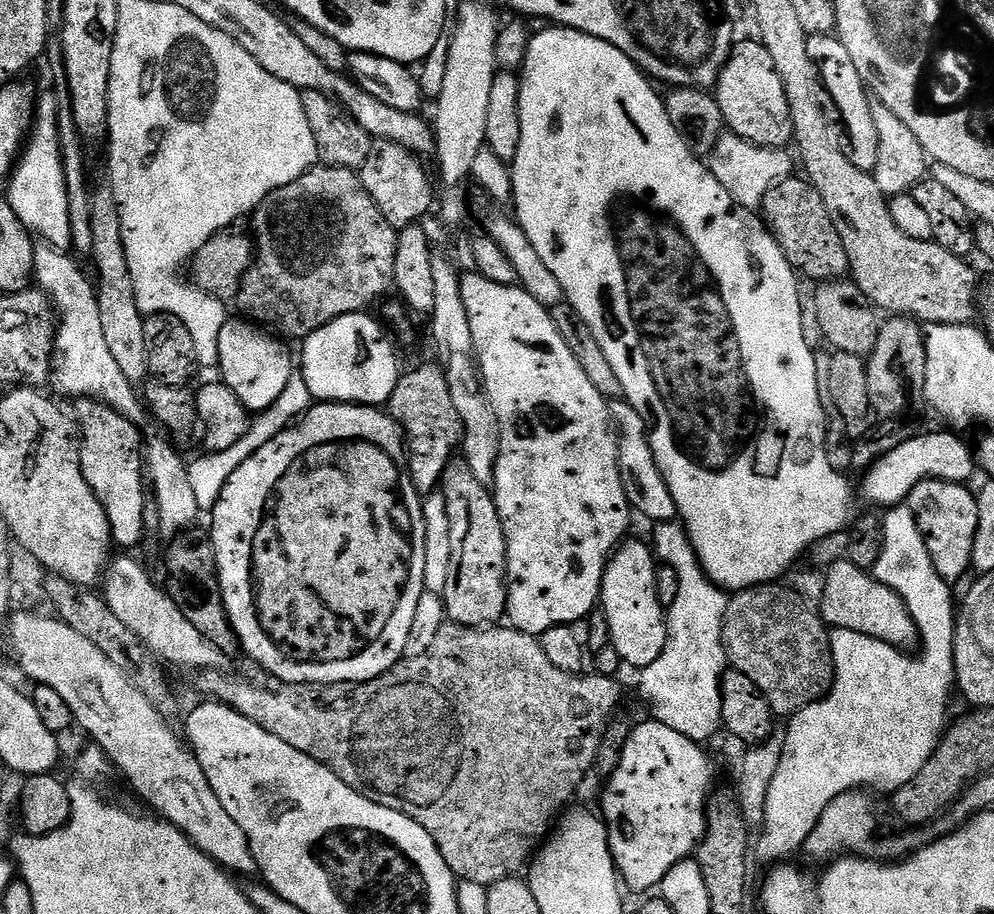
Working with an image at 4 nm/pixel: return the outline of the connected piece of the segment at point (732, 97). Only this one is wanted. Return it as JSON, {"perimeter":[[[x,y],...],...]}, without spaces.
{"perimeter":[[[759,39],[733,43],[732,52],[714,85],[714,95],[731,135],[760,148],[787,149],[793,143],[790,102],[786,102],[786,90],[782,78],[778,78],[778,70],[774,70],[770,50],[766,50]]]}

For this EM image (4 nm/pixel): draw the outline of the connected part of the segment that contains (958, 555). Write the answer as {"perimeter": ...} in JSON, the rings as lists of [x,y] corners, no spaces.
{"perimeter":[[[923,480],[908,495],[906,507],[914,514],[918,530],[926,542],[934,570],[949,586],[972,568],[974,538],[978,534],[978,502],[971,487],[945,480]]]}

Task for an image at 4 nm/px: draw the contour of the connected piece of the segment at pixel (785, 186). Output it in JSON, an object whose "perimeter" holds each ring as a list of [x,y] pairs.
{"perimeter":[[[789,178],[766,194],[762,205],[762,219],[773,238],[778,242],[782,254],[801,277],[809,276],[815,282],[839,280],[849,275],[846,246],[834,230],[834,222],[822,202],[822,194],[806,178]]]}

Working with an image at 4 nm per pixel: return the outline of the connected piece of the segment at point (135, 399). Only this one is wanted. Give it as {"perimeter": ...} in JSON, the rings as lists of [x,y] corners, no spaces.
{"perimeter":[[[43,242],[36,244],[34,254],[35,283],[39,291],[52,301],[58,313],[56,343],[54,345],[54,384],[64,396],[87,398],[103,402],[119,416],[136,426],[146,417],[146,408],[137,389],[122,374],[118,362],[106,346],[106,333],[102,331],[102,314],[98,314],[98,302],[93,281],[68,257],[67,251],[51,248]]]}

